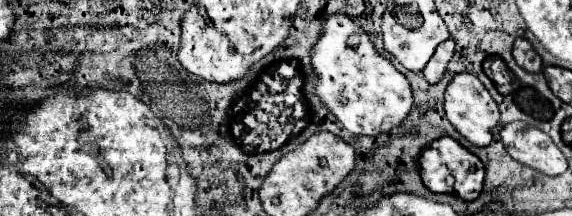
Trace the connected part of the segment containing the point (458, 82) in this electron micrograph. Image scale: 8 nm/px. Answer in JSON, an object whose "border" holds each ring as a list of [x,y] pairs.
{"border":[[[460,73],[454,75],[454,79],[446,87],[446,117],[458,129],[458,133],[464,135],[472,145],[484,147],[492,141],[492,129],[496,127],[500,113],[496,101],[484,89],[478,77],[472,73]]]}

